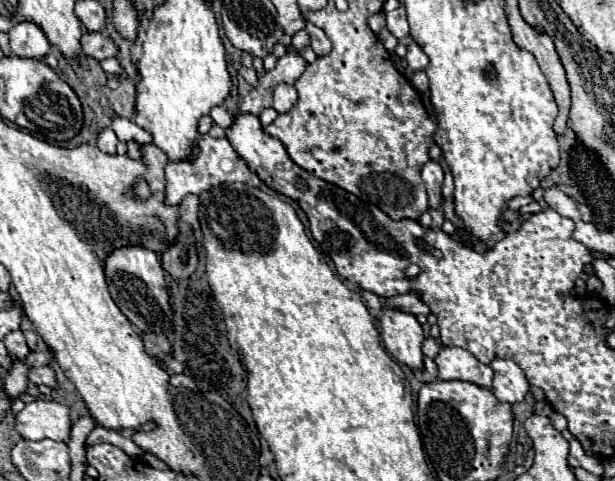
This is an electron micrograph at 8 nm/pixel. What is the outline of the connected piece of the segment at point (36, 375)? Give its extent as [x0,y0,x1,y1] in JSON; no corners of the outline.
[28,367,56,387]

